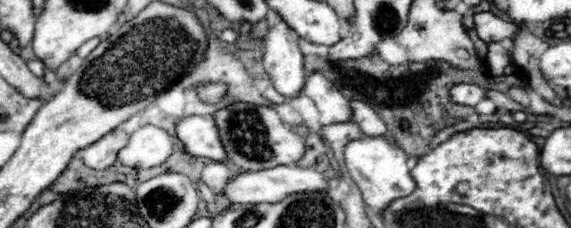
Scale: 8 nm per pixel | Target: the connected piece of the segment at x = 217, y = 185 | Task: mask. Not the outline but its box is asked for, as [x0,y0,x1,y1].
[202,162,232,194]

